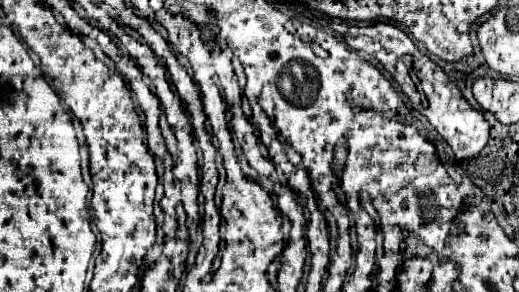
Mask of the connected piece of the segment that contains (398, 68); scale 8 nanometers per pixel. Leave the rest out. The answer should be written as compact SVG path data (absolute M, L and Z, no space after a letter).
M375 23L371 27L347 25L343 37L353 49L365 51L383 63L383 67L391 73L391 77L401 85L403 93L409 97L413 109L429 119L435 131L449 143L457 159L473 159L479 155L479 151L489 141L489 123L485 121L481 111L473 109L467 103L459 87L449 81L445 71L415 47L407 33L389 23Z

